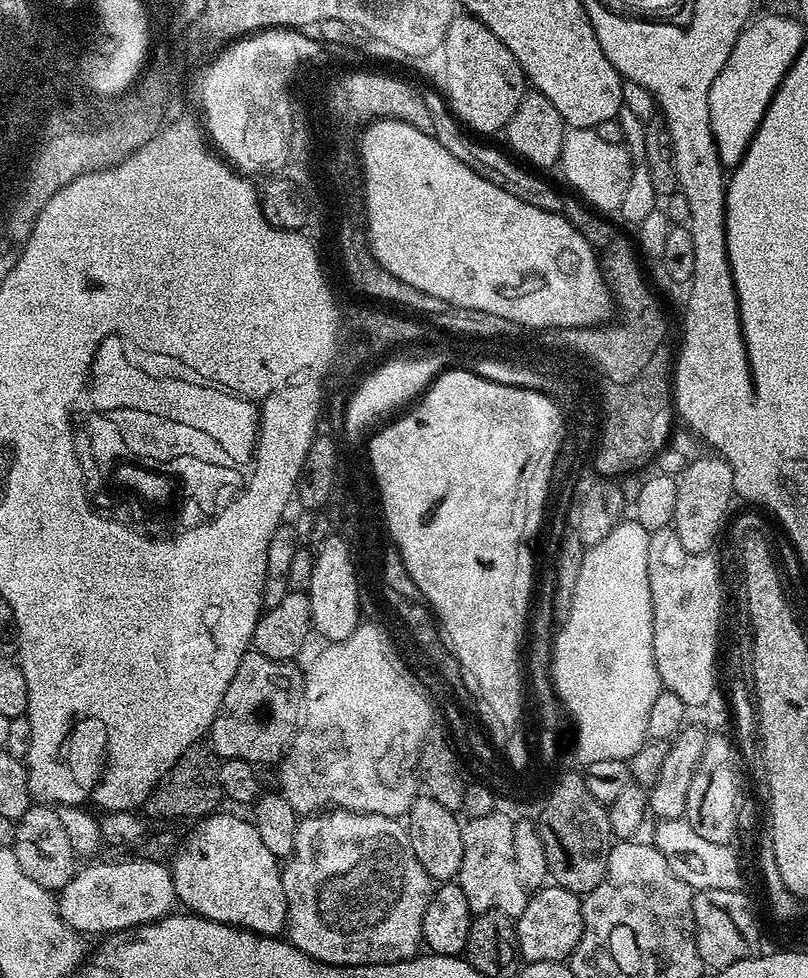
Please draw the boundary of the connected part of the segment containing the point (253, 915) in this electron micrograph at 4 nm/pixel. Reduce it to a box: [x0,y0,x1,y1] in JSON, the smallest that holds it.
[170,810,288,936]

